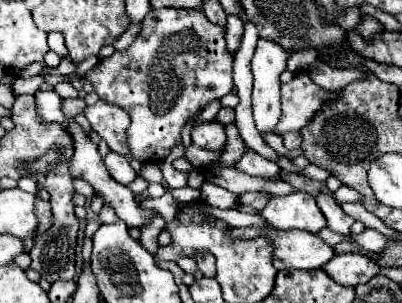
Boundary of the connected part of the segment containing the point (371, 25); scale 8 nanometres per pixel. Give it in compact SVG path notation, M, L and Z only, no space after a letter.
M362 16L362 22L360 22L360 26L356 28L366 40L370 40L376 32L380 32L384 26L376 20L376 18L372 18L372 16Z

